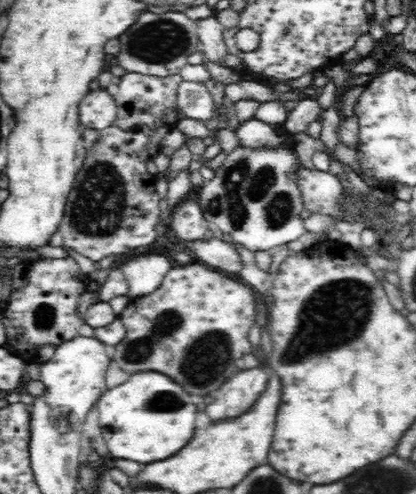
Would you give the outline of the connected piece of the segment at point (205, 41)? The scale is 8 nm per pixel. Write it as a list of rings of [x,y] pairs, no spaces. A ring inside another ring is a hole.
[[[204,17],[196,20],[197,35],[200,47],[203,49],[204,58],[212,62],[225,65],[225,58],[229,54],[229,48],[222,36],[222,25],[216,17]]]

